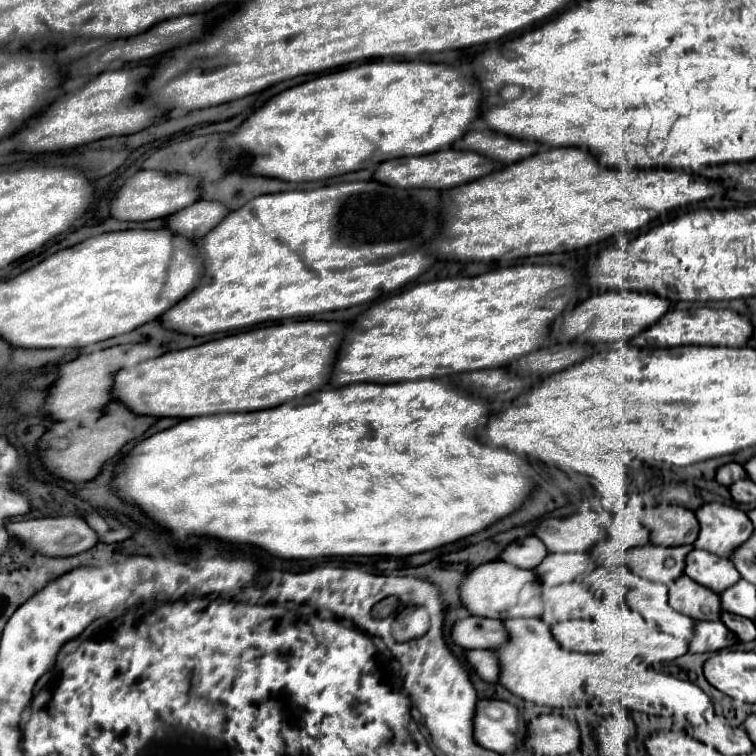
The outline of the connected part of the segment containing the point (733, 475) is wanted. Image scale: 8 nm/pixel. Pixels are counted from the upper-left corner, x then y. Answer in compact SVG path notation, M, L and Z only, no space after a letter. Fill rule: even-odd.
M730 462L730 464L724 464L722 468L716 470L716 482L722 484L722 486L730 486L732 482L736 480L744 480L746 478L746 472L740 464L736 462Z

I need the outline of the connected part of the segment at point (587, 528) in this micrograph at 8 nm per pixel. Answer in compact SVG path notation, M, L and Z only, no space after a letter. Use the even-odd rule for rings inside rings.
M572 514L568 518L544 520L536 528L536 536L548 546L548 552L586 552L604 538L604 530L590 516Z

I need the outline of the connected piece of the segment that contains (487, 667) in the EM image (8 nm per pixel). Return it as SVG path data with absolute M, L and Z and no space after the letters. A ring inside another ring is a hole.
M470 650L466 652L466 658L482 680L496 682L500 676L500 664L496 662L496 654L492 650Z

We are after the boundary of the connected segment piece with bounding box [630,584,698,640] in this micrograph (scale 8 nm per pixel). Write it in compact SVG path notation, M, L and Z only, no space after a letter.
M650 584L632 592L630 606L666 634L686 640L694 634L698 620L688 618L686 614L680 614L678 610L672 610L672 606L668 606L668 588L664 584Z

